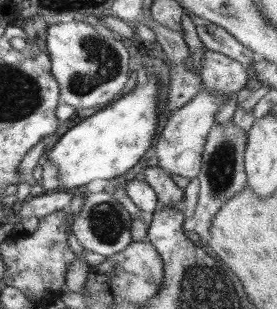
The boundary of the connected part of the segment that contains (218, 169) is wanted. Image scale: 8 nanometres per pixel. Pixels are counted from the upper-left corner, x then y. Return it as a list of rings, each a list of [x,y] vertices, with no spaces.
[[[231,119],[223,125],[213,126],[201,152],[201,171],[197,174],[200,190],[194,218],[196,221],[195,231],[205,242],[210,236],[210,223],[219,208],[239,190],[247,186],[247,174],[244,166],[246,134],[241,128],[237,129],[234,125],[235,123]]]

